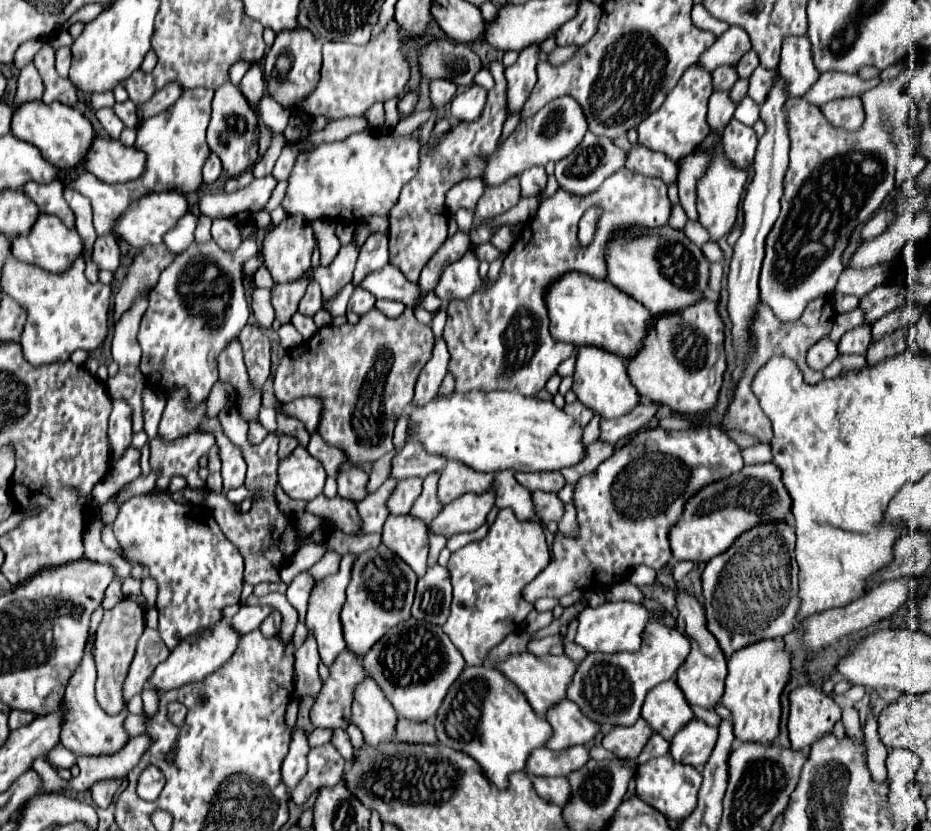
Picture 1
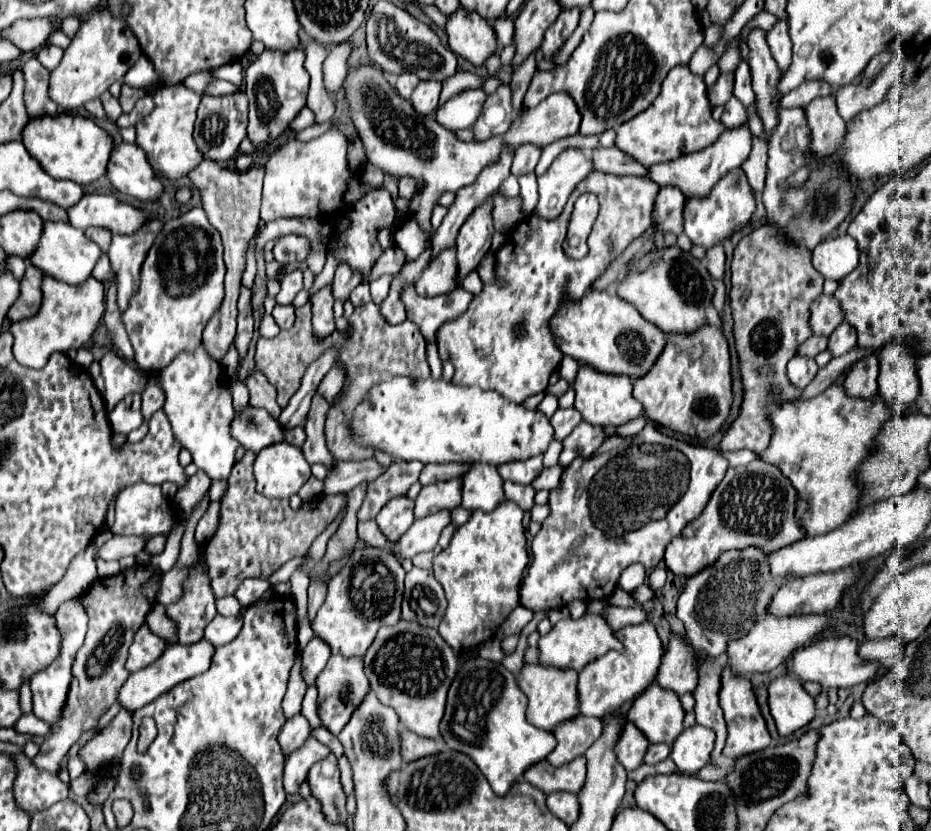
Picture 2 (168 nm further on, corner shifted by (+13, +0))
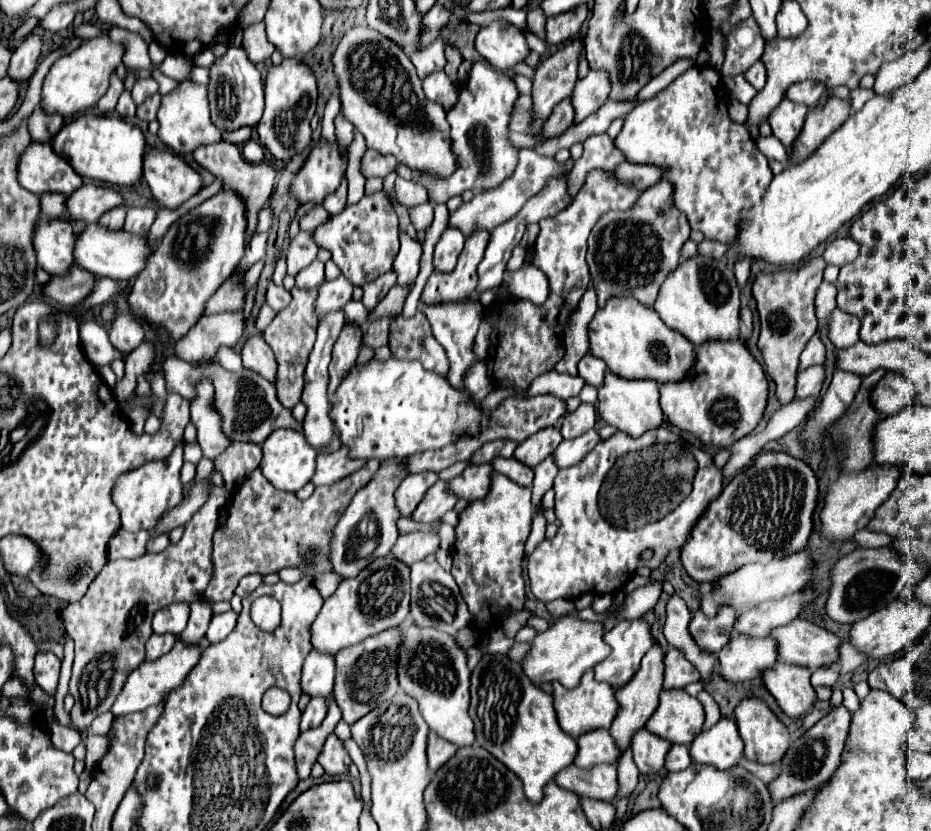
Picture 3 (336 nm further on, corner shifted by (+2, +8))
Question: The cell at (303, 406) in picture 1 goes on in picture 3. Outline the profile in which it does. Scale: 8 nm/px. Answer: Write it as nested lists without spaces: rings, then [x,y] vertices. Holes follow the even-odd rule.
[[[378,320],[376,324],[368,324],[364,336],[362,336],[362,344],[370,346],[370,348],[378,348],[378,346],[386,346],[388,344],[388,320]]]

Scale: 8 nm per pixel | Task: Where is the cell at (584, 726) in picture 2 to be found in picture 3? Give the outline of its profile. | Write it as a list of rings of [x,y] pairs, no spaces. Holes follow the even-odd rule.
[[[604,728],[586,732],[584,736],[578,736],[576,742],[578,742],[578,754],[574,758],[574,764],[578,768],[592,768],[594,764],[600,762],[614,764],[618,760],[618,750],[612,742],[612,736]]]

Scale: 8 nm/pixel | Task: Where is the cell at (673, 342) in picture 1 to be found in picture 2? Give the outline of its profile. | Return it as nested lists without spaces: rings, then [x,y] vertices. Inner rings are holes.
[[[705,324],[693,334],[669,334],[667,346],[655,366],[633,384],[633,396],[643,404],[645,416],[655,424],[669,428],[677,434],[707,440],[717,434],[729,418],[731,402],[733,402],[733,388],[731,388],[731,356],[729,344],[721,330]]]

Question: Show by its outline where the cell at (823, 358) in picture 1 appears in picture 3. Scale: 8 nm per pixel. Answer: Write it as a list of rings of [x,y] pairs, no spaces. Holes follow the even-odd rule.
[[[810,366],[796,376],[796,396],[818,396],[824,382],[824,366]]]

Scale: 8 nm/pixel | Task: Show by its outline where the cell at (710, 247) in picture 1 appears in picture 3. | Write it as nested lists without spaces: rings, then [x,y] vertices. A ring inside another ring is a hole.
[[[746,258],[736,260],[736,264],[734,264],[734,274],[736,274],[736,280],[738,280],[740,286],[746,284],[746,280],[748,280],[748,276],[750,276],[750,260],[746,260]]]

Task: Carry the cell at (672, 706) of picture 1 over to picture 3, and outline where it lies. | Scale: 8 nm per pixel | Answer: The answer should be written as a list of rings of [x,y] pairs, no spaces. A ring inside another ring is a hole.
[[[672,688],[660,692],[660,706],[646,722],[646,728],[668,742],[688,746],[700,734],[702,724],[702,704],[684,690]]]

